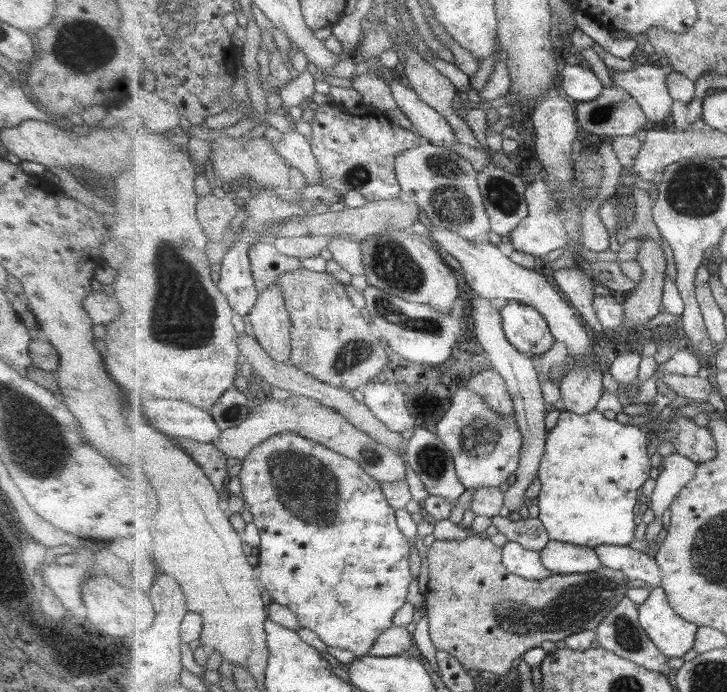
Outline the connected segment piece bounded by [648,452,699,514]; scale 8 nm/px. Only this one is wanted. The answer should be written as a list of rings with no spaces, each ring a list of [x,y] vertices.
[[[671,453],[662,459],[664,468],[656,479],[656,487],[648,503],[656,512],[663,514],[685,486],[695,479],[699,466],[690,458]]]

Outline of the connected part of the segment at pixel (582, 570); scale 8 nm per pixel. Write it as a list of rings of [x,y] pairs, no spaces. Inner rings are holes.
[[[550,540],[541,556],[545,567],[553,574],[585,574],[604,565],[594,548],[557,540]]]

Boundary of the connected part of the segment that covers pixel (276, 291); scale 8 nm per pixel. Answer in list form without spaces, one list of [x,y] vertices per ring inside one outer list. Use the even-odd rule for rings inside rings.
[[[277,283],[259,293],[249,317],[255,338],[269,356],[279,363],[289,362],[293,353],[293,321],[285,304],[283,289]]]

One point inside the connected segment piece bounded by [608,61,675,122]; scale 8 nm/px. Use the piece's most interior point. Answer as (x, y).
(647, 83)

